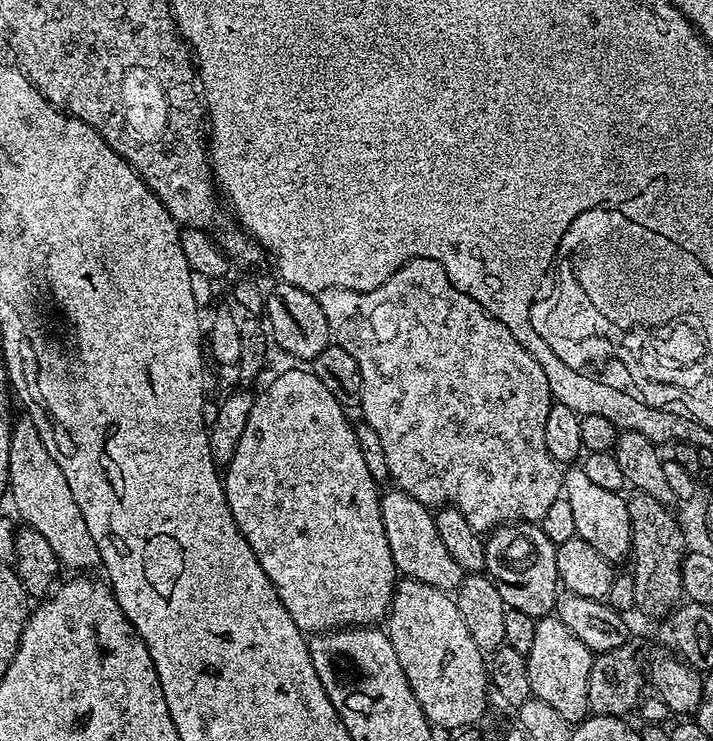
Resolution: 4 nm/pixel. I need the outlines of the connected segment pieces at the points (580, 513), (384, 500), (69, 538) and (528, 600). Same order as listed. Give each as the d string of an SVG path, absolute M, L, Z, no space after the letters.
M572 466L563 473L562 492L570 502L574 514L576 535L602 554L602 558L619 562L629 559L632 547L632 519L628 513L628 501L619 492L602 490L594 486L584 473L583 467Z
M385 491L381 495L380 517L386 530L386 542L390 542L390 554L394 558L397 573L409 580L426 582L426 586L434 586L443 592L455 593L466 573L462 566L458 566L458 562L454 562L454 558L450 558L450 553L438 534L436 517L429 505L410 498L408 492L391 491Z
M27 414L21 415L21 420L19 417L12 426L10 454L8 455L8 487L10 497L12 496L17 510L20 511L19 519L27 527L38 530L38 534L42 534L42 538L46 538L46 542L50 542L54 554L60 559L60 563L65 569L92 570L88 568L97 567L100 564L98 546L94 546L94 538L86 526L86 518L82 518L82 510L78 510L78 502L74 502L74 494L70 494L70 486L66 482L62 470L58 470L58 462L54 462L54 458L50 458L50 450L46 450L46 446L42 442L42 434L38 434L34 422Z
M517 522L494 528L487 533L484 549L486 566L484 572L498 586L505 608L522 610L537 618L553 615L556 598L561 591L558 574L556 544L546 538L546 534L536 522Z

